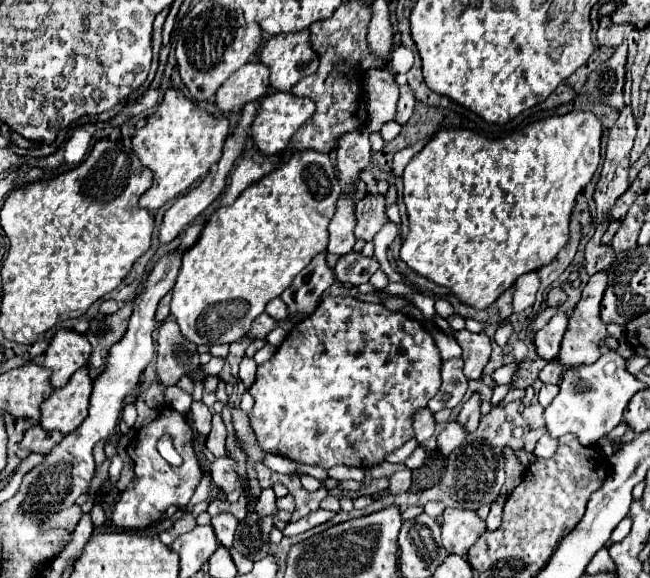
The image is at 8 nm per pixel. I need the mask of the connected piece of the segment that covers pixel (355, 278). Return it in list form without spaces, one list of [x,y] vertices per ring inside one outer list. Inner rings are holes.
[[[350,251],[342,255],[334,267],[334,275],[338,281],[348,281],[352,285],[368,283],[368,279],[378,271],[380,263],[376,257],[364,257],[362,253]]]

